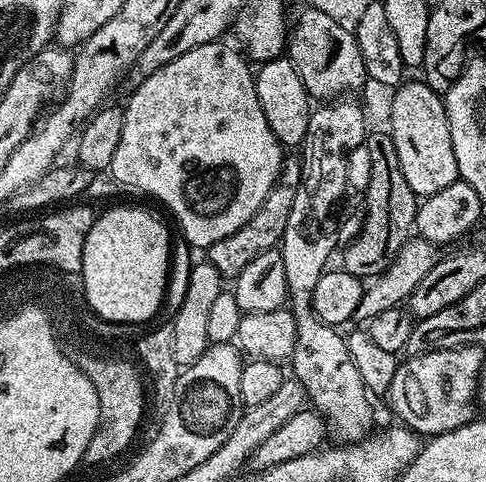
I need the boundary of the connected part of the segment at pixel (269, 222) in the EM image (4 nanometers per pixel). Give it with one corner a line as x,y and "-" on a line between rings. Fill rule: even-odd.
284,157
279,180
269,192
269,196
265,196
263,206
257,208
255,215
245,224
241,224
237,232
225,236
225,240
217,240
217,244
206,247
206,261
213,263
224,280
233,280
256,256
261,256
261,252
269,252
282,243
285,224
289,224
289,212
293,212
293,199
297,197
297,188
302,177
302,161
298,157

